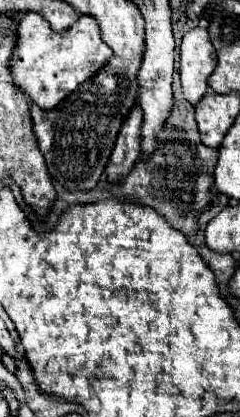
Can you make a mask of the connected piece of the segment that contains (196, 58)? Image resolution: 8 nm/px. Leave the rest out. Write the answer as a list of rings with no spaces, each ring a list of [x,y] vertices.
[[[194,28],[184,34],[180,44],[180,82],[184,98],[196,104],[208,88],[208,76],[214,72],[216,52],[206,28]]]

